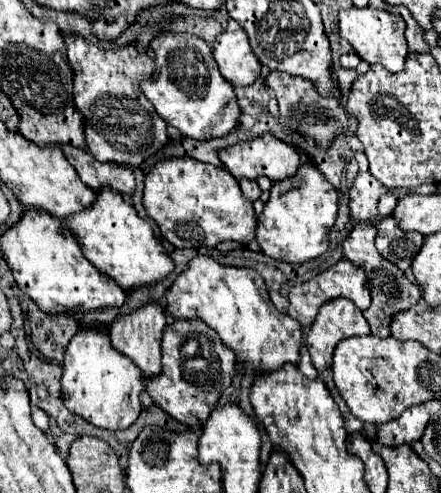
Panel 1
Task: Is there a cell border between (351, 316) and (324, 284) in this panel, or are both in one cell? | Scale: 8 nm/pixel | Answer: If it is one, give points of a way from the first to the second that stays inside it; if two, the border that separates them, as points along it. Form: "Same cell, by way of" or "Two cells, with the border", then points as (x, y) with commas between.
Two cells, with the border (310, 325), (315, 320), (323, 303), (339, 297), (353, 301), (363, 312)

